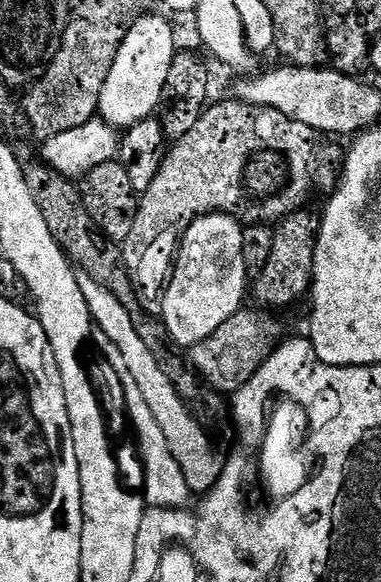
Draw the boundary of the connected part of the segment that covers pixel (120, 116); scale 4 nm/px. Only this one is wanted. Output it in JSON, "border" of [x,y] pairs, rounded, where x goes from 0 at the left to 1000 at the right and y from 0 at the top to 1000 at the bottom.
{"border":[[[365,27],[336,53],[304,95],[304,108],[294,108],[294,122],[273,141],[273,156],[262,156],[257,194],[265,206],[310,225],[336,223],[357,211],[407,199],[430,156],[430,136],[441,136],[441,115],[451,115],[462,89],[454,46],[425,29],[383,27]]]}

